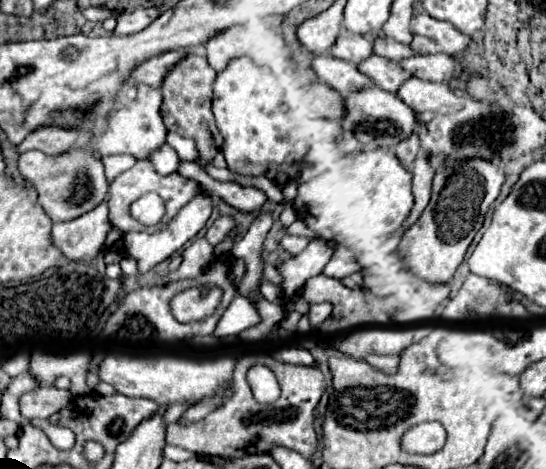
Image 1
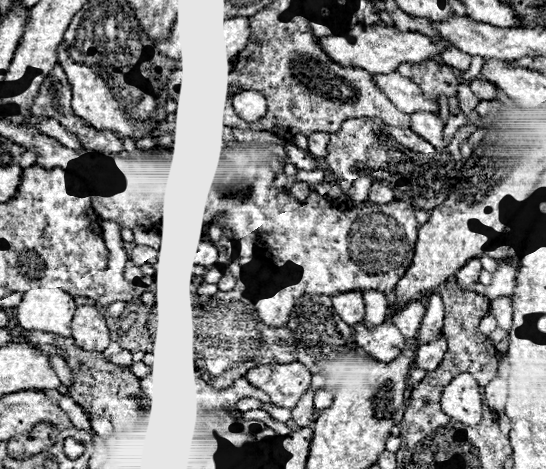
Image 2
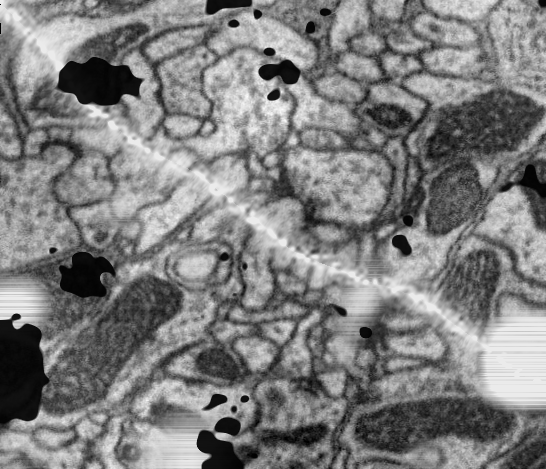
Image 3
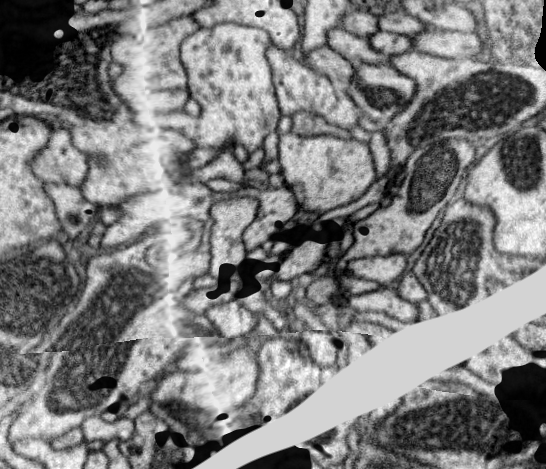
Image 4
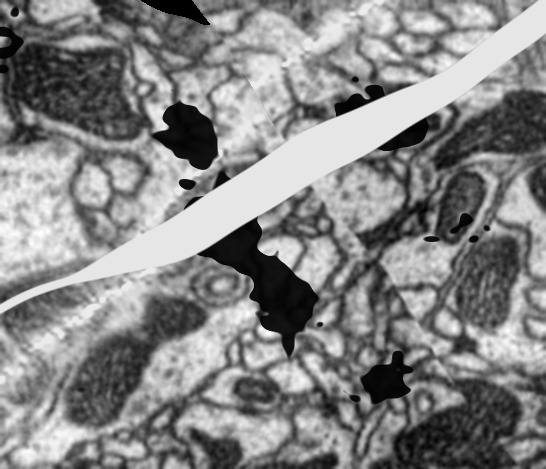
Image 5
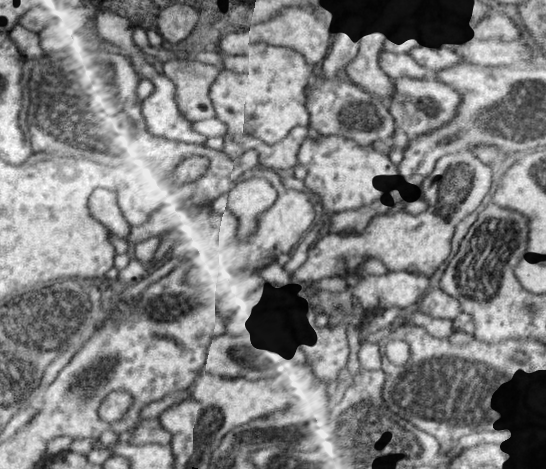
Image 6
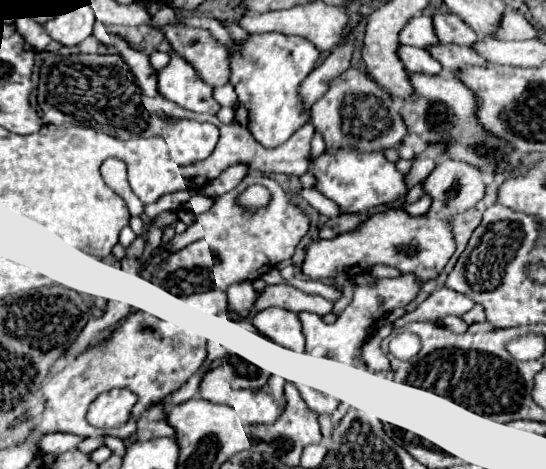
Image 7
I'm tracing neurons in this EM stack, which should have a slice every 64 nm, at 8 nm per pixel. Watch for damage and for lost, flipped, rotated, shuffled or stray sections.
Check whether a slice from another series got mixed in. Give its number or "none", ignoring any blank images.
2

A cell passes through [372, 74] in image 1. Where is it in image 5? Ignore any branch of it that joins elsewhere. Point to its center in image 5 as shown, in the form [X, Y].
[410, 46]

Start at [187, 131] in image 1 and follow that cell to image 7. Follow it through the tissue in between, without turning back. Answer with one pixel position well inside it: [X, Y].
[197, 45]

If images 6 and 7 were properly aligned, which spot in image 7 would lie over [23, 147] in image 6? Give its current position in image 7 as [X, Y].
[31, 120]

